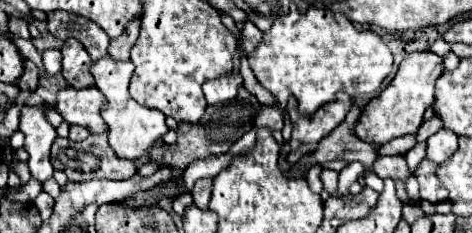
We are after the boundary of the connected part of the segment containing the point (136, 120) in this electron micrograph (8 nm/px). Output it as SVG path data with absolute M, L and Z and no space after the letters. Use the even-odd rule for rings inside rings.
M106 54L104 58L92 62L90 72L96 80L96 88L106 96L106 106L104 106L104 120L108 124L108 140L110 146L114 148L114 152L120 158L132 160L136 162L144 152L148 152L154 142L168 132L168 126L164 122L164 114L154 110L154 108L146 108L142 104L138 104L130 92L128 92L128 84L130 84L130 76L134 72L134 64L130 60L114 60L110 54Z

